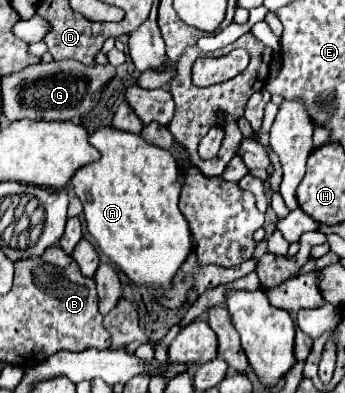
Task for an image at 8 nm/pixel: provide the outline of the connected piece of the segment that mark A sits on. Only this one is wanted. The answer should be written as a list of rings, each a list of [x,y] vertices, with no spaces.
[[[113,127],[97,129],[89,143],[101,153],[97,163],[89,163],[81,167],[77,175],[73,175],[73,191],[83,203],[83,213],[87,219],[87,231],[97,241],[97,247],[105,257],[109,257],[135,285],[145,285],[153,291],[169,291],[173,287],[173,279],[187,255],[193,251],[193,239],[189,231],[189,221],[181,215],[177,207],[181,181],[179,167],[173,155],[167,149],[159,149],[149,145],[145,139],[133,133],[125,133]]]

